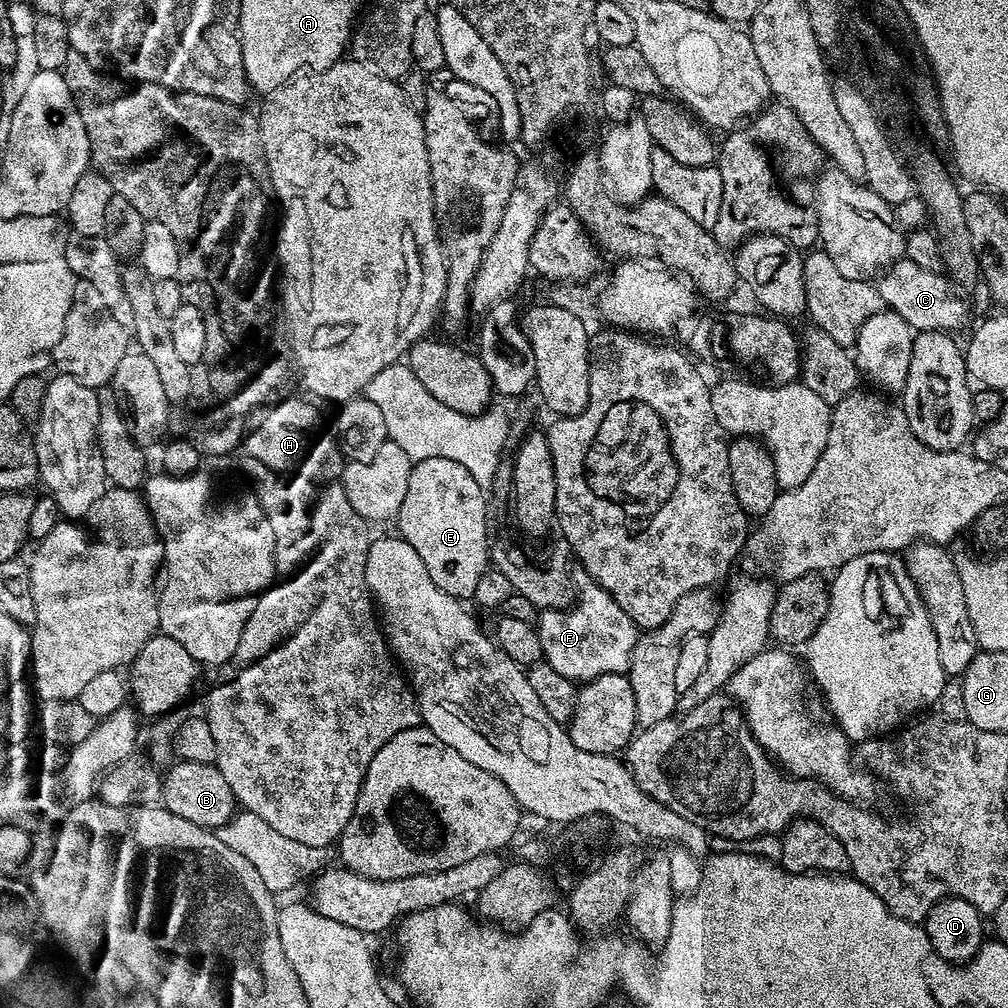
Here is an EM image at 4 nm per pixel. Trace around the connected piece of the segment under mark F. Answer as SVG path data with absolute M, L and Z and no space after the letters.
M573 571L572 583L574 603L567 608L543 609L539 613L540 620L535 621L536 632L544 651L543 663L554 666L558 674L574 682L596 680L602 674L627 673L638 639L635 622L587 572Z

